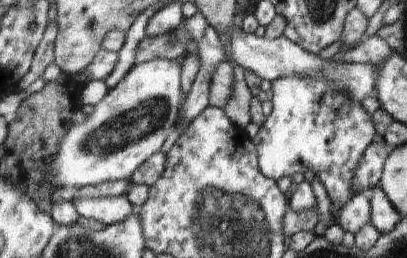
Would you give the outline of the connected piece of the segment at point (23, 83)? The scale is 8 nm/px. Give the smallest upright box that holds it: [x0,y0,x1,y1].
[17,21,58,90]

